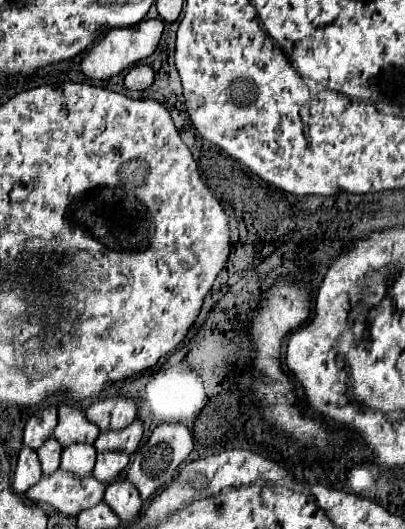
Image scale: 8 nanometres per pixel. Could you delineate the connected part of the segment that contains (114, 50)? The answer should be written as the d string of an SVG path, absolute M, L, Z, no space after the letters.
M143 19L137 25L123 27L123 29L111 29L103 41L99 41L81 61L81 73L89 79L109 79L113 75L119 75L123 69L133 67L141 59L147 59L153 55L153 51L159 45L163 33L163 21L161 19Z

